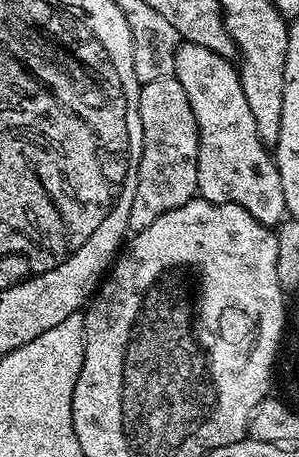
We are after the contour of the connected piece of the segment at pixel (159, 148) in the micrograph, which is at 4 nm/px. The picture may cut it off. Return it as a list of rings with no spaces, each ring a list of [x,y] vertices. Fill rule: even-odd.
[[[167,77],[143,84],[138,113],[142,117],[142,157],[138,165],[138,189],[128,218],[128,230],[132,233],[146,229],[162,213],[170,213],[170,209],[178,209],[198,195],[198,125],[180,82]]]

